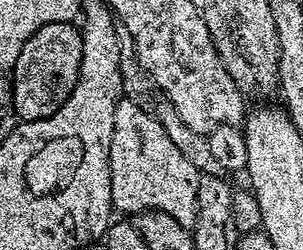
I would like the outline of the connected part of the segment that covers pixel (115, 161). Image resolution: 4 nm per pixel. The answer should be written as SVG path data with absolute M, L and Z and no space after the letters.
M128 96L121 97L118 108L114 112L114 128L112 129L112 139L110 140L110 152L108 153L108 167L110 168L110 176L112 177L112 204L117 211L129 210L132 216L135 216L146 210L161 210L166 212L170 216L174 216L174 220L178 220L178 224L192 228L196 225L196 212L197 204L196 197L198 196L198 184L202 174L197 170L194 164L190 164L190 160L186 160L186 156L182 153L174 144L171 134L165 130L164 125L161 124L159 118L153 116L151 113L148 114L139 106L136 102L131 102Z

